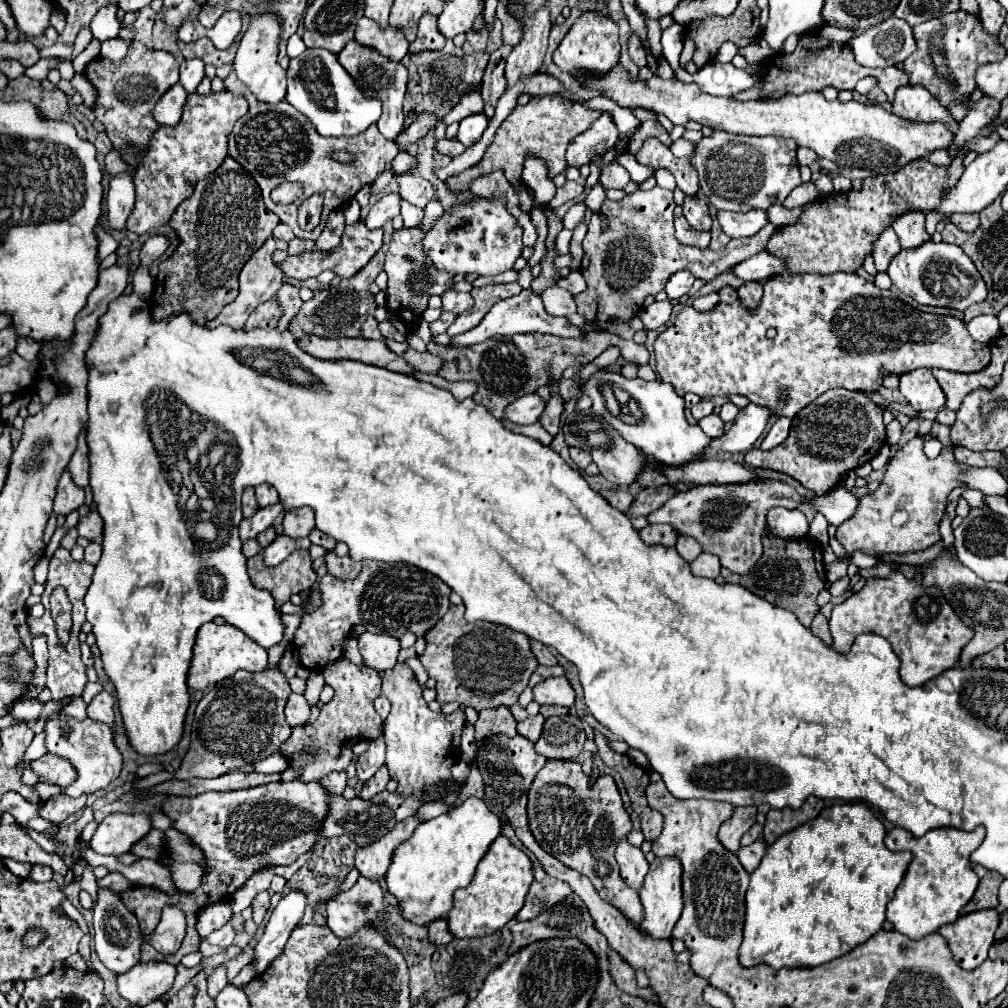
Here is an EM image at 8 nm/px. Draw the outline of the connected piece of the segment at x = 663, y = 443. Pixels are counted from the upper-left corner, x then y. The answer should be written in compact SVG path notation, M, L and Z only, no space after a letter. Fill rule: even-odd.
M604 369L596 371L588 383L584 383L584 387L580 389L584 391L588 397L592 397L594 405L594 413L602 415L628 443L632 443L634 447L638 447L640 451L644 451L648 457L652 457L656 463L662 463L666 467L682 467L690 461L702 459L706 447L710 445L710 439L702 433L700 427L692 427L686 421L684 415L684 399L680 395L676 395L676 391L668 385L668 383L660 383L656 381L642 381L642 379L624 379L618 373L608 373ZM602 385L618 385L620 389L624 389L632 399L638 401L644 419L638 425L628 425L624 421L620 421L618 417L610 415L610 411L606 409L604 397L602 397Z

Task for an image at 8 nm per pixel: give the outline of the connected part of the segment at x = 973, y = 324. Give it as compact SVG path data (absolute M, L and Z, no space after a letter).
M978 315L966 327L968 327L970 335L982 343L992 343L1000 335L1000 325L998 325L996 315Z

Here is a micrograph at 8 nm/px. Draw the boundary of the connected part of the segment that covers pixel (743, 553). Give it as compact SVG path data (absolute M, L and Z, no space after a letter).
M768 479L766 481L752 481L752 483L744 483L744 485L698 485L686 493L676 493L672 499L668 499L668 503L664 503L660 509L650 513L646 519L648 519L648 523L668 523L678 533L694 537L700 543L704 553L712 553L720 559L722 567L726 567L732 573L744 575L756 565L756 561L762 555L760 541L762 541L762 531L764 531L764 527L767 527L768 509L780 505L780 507L793 510L798 507L800 501L802 501L802 497L796 493L796 489L792 489L786 483L768 481Z

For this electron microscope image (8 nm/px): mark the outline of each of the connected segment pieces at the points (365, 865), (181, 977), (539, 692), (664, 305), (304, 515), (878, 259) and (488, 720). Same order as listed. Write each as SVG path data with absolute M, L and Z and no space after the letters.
M412 815L412 817L396 823L396 827L392 827L392 831L388 831L376 843L356 847L356 869L368 879L382 881L388 871L388 865L392 861L394 847L400 845L404 839L408 839L414 833L418 823L420 823L418 815Z
M179 963L176 968L177 975L175 977L172 988L168 991L168 993L160 997L159 1000L163 1000L164 1002L168 1001L170 997L176 995L176 993L180 991L180 989L182 989L187 983L189 983L193 979L193 977L202 970L200 963L193 968L186 968L184 965L182 965L182 963Z
M564 675L540 681L532 689L532 695L534 695L532 699L538 705L562 705L562 707L574 705L574 689Z
M654 301L650 307L644 307L644 309L640 309L640 313L638 313L638 317L644 321L644 329L646 329L646 331L658 329L658 327L666 325L668 319L670 319L670 315L672 315L672 305L670 305L670 301L662 301L662 303Z
M300 507L294 511L288 511L284 515L284 535L292 537L292 539L302 539L308 537L310 531L314 529L314 511L308 507Z
M890 227L890 229L886 229L886 231L882 233L882 237L880 237L880 239L876 241L876 245L874 245L872 257L874 257L876 271L878 271L878 273L886 273L888 263L890 263L898 253L900 253L900 243L898 243L898 239L896 239L894 229Z
M508 707L484 709L484 711L480 711L474 731L476 731L474 743L476 743L476 751L478 751L480 743L484 739L488 739L488 735L508 735L508 737L516 735L516 721Z

